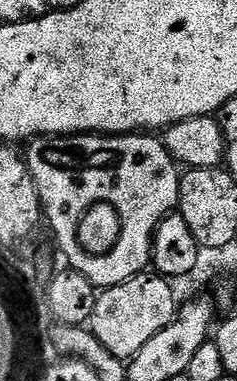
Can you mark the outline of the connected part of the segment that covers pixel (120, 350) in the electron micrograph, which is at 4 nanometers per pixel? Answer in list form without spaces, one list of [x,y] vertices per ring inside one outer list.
[[[145,272],[126,280],[126,284],[99,291],[90,329],[111,354],[131,360],[138,348],[150,341],[150,336],[158,336],[162,328],[176,321],[177,309],[169,279],[155,272]]]

